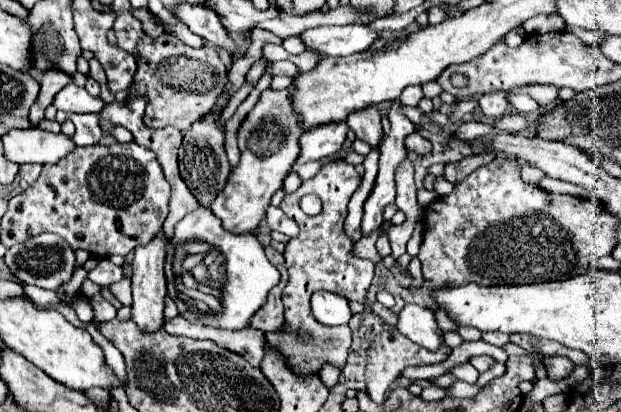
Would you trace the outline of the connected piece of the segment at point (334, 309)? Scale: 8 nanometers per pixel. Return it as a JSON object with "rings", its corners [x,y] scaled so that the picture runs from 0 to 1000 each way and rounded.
{"rings":[[[530,706],[504,711],[501,750],[504,750],[504,769],[517,789],[556,789],[565,774],[562,731],[556,731],[552,721],[543,721],[539,711],[530,711]]]}

